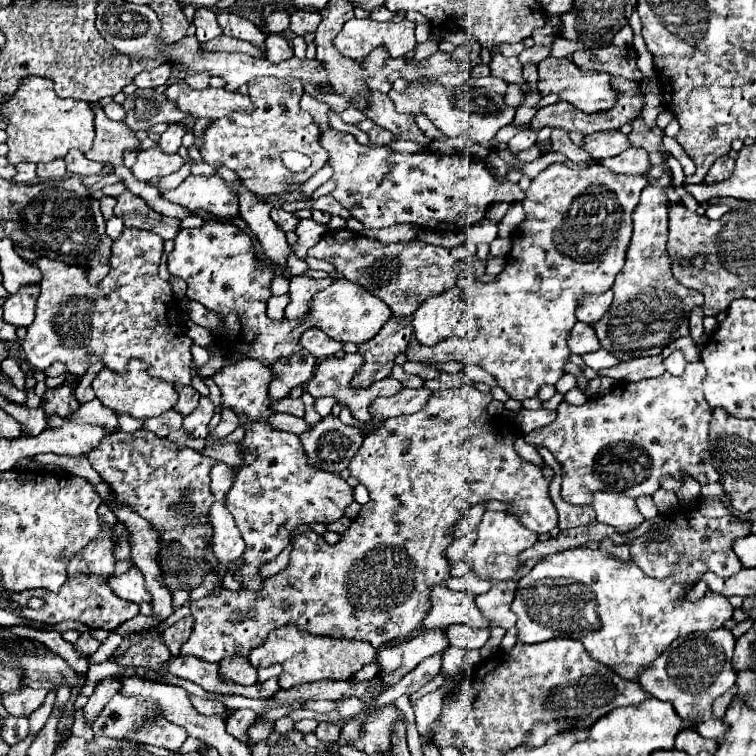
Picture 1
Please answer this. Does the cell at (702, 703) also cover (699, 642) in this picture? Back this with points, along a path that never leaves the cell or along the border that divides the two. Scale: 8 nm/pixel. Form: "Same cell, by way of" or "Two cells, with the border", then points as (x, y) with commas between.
Same cell, by way of (696, 673)

